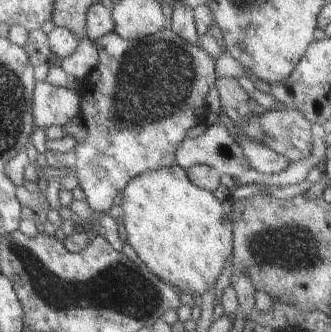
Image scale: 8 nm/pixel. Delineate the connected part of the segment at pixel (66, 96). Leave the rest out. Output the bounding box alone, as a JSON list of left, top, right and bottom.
[34,80,82,129]

